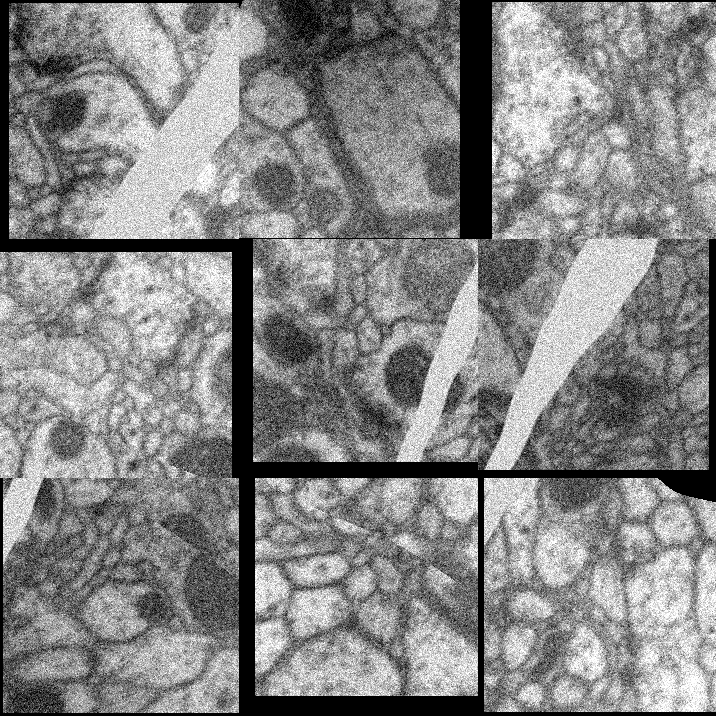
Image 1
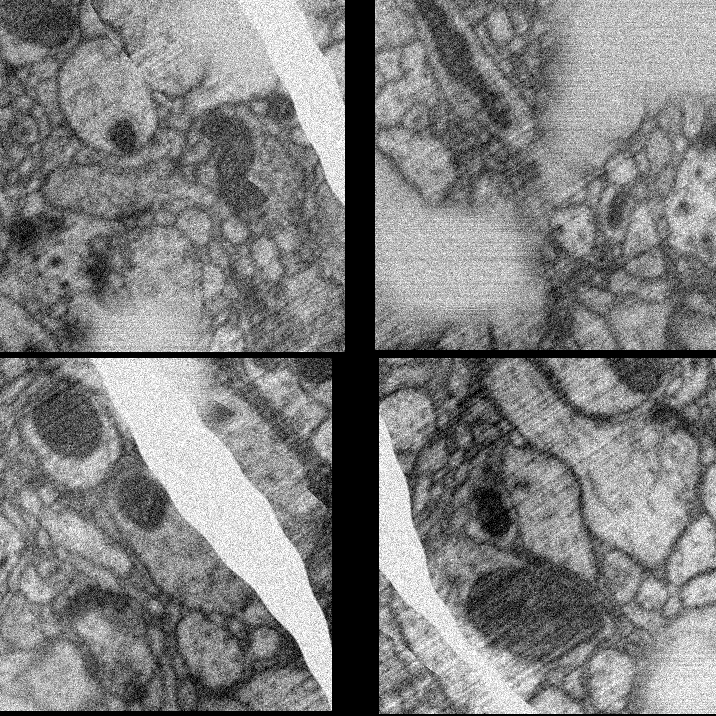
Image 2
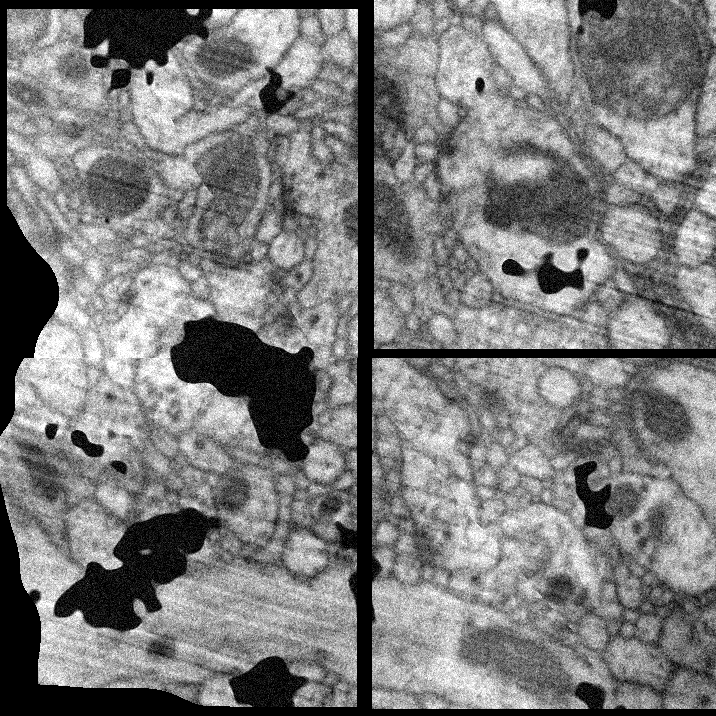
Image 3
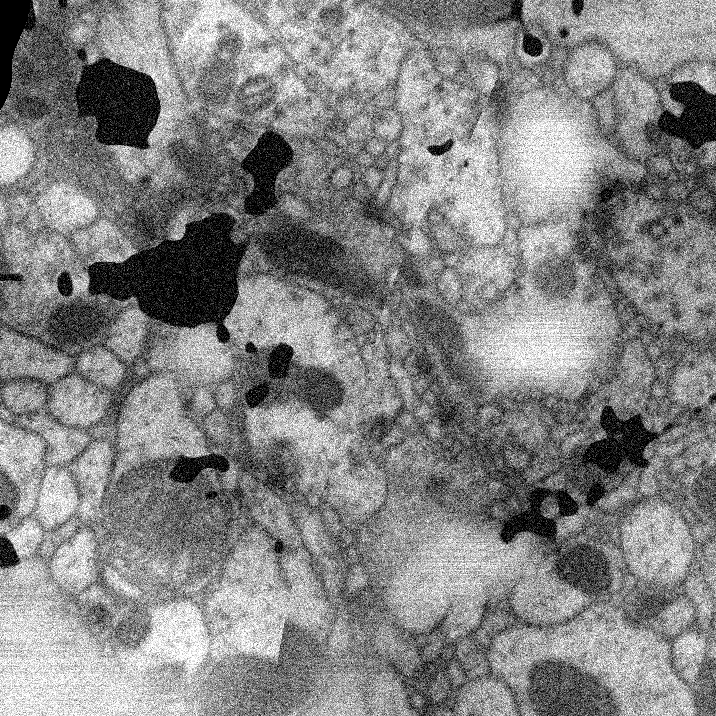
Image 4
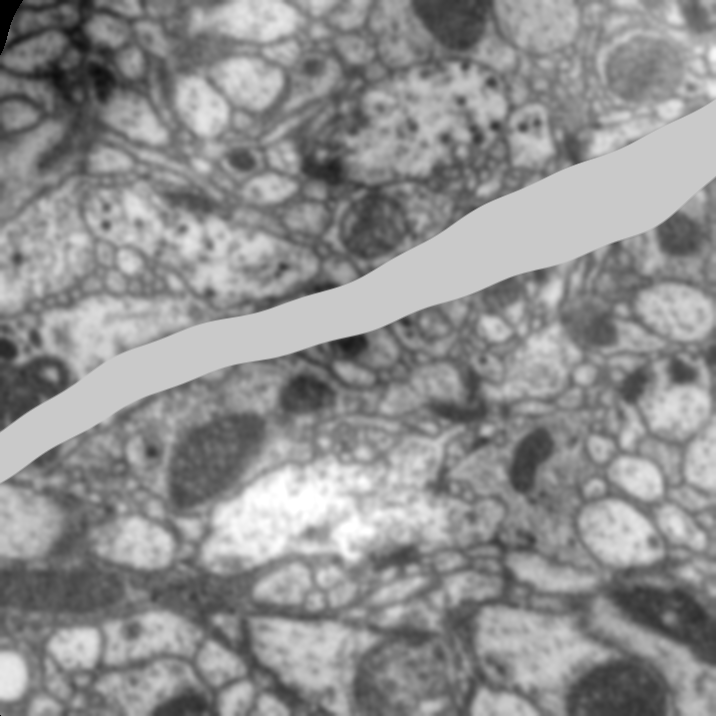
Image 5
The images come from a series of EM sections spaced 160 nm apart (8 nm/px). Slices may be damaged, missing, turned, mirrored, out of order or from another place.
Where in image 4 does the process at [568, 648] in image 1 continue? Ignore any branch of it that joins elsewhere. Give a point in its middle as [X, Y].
[589, 67]

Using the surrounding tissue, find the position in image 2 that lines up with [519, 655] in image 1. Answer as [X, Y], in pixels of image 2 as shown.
[633, 203]

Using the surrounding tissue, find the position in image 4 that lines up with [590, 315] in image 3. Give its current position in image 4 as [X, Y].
[258, 278]

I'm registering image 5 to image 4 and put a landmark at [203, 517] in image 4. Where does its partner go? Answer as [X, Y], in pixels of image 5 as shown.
[414, 644]

